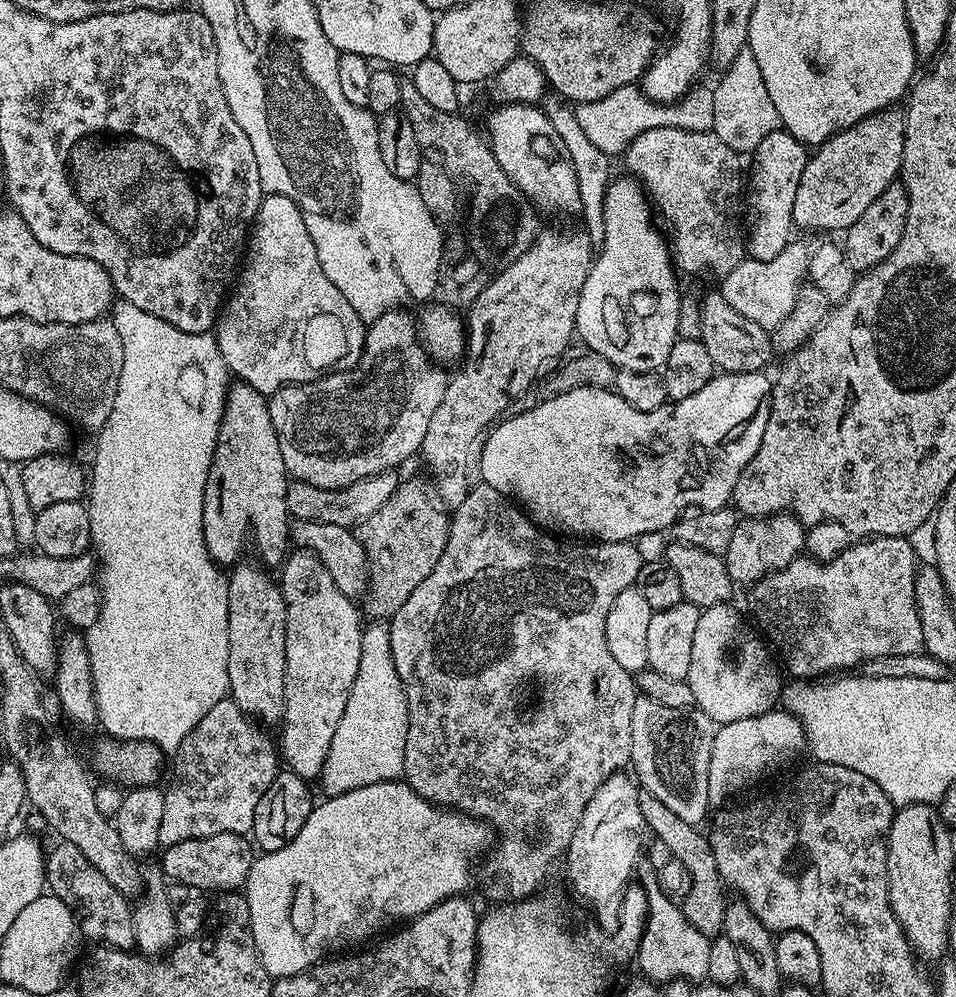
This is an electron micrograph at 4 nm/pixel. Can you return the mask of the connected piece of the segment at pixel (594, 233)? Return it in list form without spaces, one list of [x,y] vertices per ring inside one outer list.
[[[555,94],[545,95],[542,107],[546,118],[550,118],[550,126],[554,126],[558,138],[566,146],[566,154],[570,154],[570,162],[574,166],[574,174],[578,178],[578,198],[580,199],[579,215],[584,216],[583,227],[593,241],[600,242],[604,239],[604,198],[608,189],[609,180],[613,179],[614,172],[608,169],[610,157],[602,150],[598,150],[595,139],[580,125],[576,117],[577,109],[564,97]]]

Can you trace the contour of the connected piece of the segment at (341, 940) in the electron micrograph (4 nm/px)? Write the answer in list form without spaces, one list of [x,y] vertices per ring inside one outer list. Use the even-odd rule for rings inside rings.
[[[400,780],[362,786],[321,801],[290,843],[277,852],[257,855],[250,866],[246,895],[254,946],[262,966],[273,978],[293,976],[319,964],[326,954],[340,954],[371,941],[380,920],[407,922],[446,898],[467,893],[474,884],[472,863],[494,844],[491,824],[431,804]]]

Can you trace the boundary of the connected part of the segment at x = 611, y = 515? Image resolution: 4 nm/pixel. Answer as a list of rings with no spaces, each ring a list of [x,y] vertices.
[[[726,372],[723,374],[713,375],[710,382],[706,382],[706,386],[702,386],[702,390],[698,390],[698,394],[690,394],[690,398],[682,398],[681,400],[675,401],[675,403],[669,402],[662,405],[658,410],[650,410],[649,412],[643,412],[642,410],[634,410],[634,406],[630,406],[630,402],[626,402],[626,398],[622,398],[613,390],[611,387],[605,388],[576,388],[567,390],[566,393],[560,393],[556,397],[550,397],[549,400],[544,400],[540,404],[534,406],[533,409],[526,409],[524,413],[520,413],[517,416],[509,415],[507,418],[501,419],[499,423],[495,425],[483,437],[482,447],[478,452],[478,460],[480,456],[480,477],[479,479],[483,483],[488,484],[494,490],[498,490],[502,495],[511,498],[539,527],[545,530],[555,530],[557,533],[560,532],[573,532],[573,537],[576,538],[587,538],[592,542],[622,542],[627,540],[629,542],[635,541],[635,536],[648,536],[651,532],[660,532],[663,528],[671,529],[675,525],[676,521],[681,516],[685,515],[689,510],[703,510],[706,508],[723,508],[731,501],[732,492],[736,489],[736,483],[738,478],[742,474],[742,470],[746,466],[746,462],[750,462],[750,458],[754,458],[754,454],[758,450],[758,446],[762,442],[762,434],[766,434],[766,422],[770,418],[770,402],[772,401],[772,385],[771,379],[767,380],[767,375],[764,372]]]

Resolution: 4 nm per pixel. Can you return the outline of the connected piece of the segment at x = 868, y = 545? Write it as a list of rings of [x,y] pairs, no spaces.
[[[903,536],[860,538],[849,543],[848,548],[833,560],[821,562],[801,554],[782,570],[772,572],[757,584],[751,585],[749,592],[752,593],[748,600],[756,615],[755,623],[782,664],[784,659],[783,667],[788,667],[796,675],[793,677],[824,678],[829,674],[855,669],[868,660],[881,658],[883,655],[914,654],[923,649],[922,622],[918,618],[918,606],[914,602],[914,578],[918,559],[916,560],[916,552],[912,549],[912,542]]]

